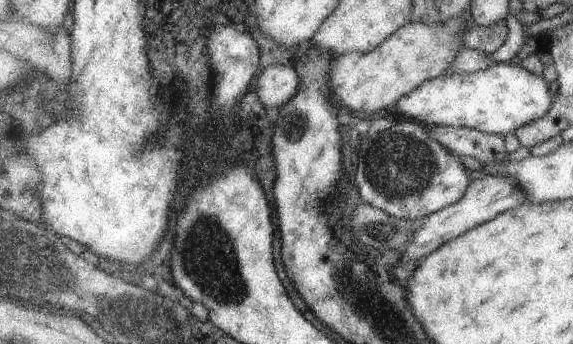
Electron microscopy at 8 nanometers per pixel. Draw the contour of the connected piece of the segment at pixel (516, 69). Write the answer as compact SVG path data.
M496 62L494 67L484 71L447 73L430 79L402 97L396 107L402 115L425 127L467 127L505 136L544 117L554 102L550 83L544 77L536 77L536 73L530 73L522 64Z

